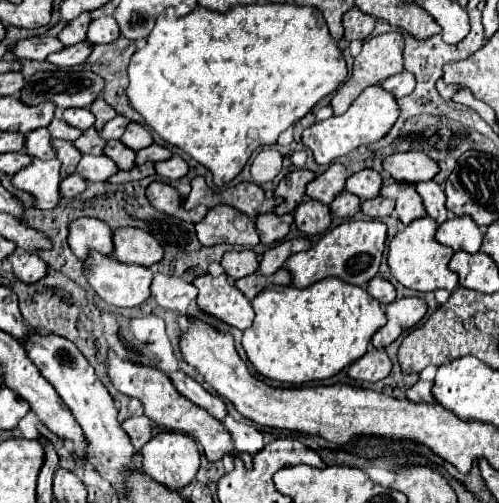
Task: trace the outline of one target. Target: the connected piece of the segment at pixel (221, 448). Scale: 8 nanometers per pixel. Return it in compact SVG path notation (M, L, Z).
M109 351L107 371L109 371L109 379L115 385L115 389L125 393L127 397L139 399L143 403L145 415L153 423L163 425L171 431L181 431L181 433L193 437L197 443L201 443L205 457L209 461L219 461L225 455L235 453L235 447L233 447L233 441L231 441L227 427L221 421L215 421L215 417L211 417L209 413L203 413L203 409L199 409L197 405L191 405L191 401L187 401L183 395L179 395L177 389L171 385L171 379L163 371L151 369L145 365L135 365L131 361L123 361L113 351Z

